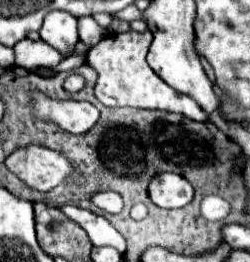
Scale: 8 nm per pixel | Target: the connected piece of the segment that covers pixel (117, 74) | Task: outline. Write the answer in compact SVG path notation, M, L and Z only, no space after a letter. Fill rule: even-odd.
M124 32L124 34L108 34L96 46L92 46L86 54L86 62L98 72L96 82L96 98L108 107L148 108L148 110L166 110L182 114L190 120L208 120L208 116L200 110L200 106L186 94L176 92L164 80L156 76L156 72L148 66L146 54L150 48L152 36L150 32Z

